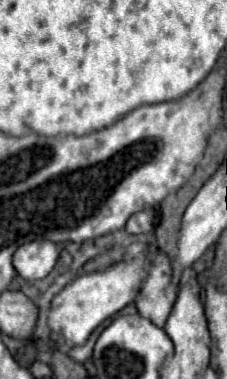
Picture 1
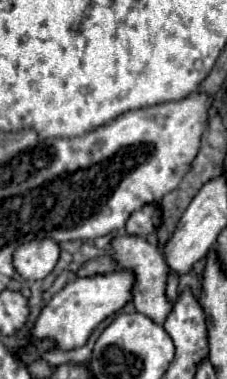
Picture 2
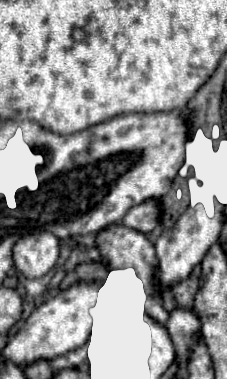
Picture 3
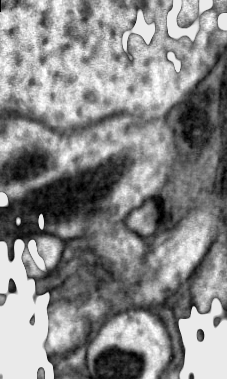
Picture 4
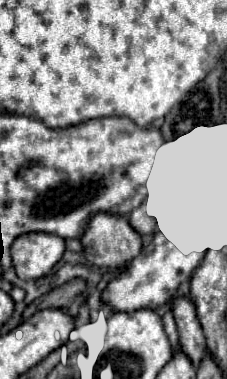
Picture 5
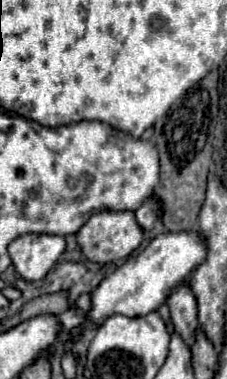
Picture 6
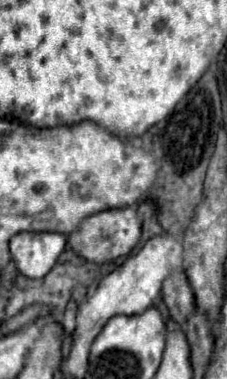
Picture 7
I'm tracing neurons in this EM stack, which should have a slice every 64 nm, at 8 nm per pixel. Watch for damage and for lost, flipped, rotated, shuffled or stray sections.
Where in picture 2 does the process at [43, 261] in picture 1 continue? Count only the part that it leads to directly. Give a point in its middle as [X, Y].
[35, 260]

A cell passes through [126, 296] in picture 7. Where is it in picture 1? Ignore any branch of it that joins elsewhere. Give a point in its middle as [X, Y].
[213, 210]

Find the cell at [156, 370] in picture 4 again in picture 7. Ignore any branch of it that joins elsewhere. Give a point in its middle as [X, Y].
[124, 358]

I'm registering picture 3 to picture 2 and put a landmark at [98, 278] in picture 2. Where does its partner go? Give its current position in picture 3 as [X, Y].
[96, 276]

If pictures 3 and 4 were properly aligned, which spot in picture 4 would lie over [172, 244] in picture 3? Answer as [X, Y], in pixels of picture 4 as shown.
[173, 246]

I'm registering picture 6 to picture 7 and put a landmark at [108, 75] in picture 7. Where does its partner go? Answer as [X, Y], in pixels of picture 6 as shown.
[107, 75]

